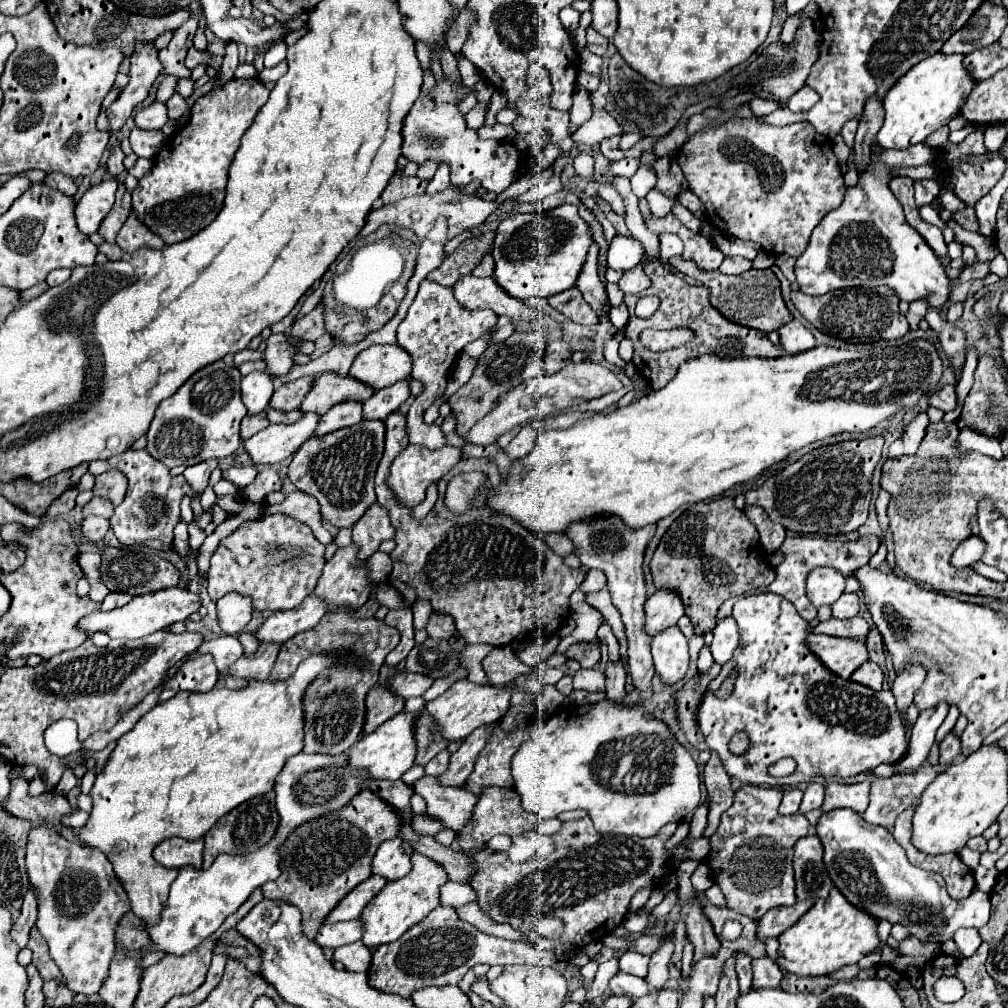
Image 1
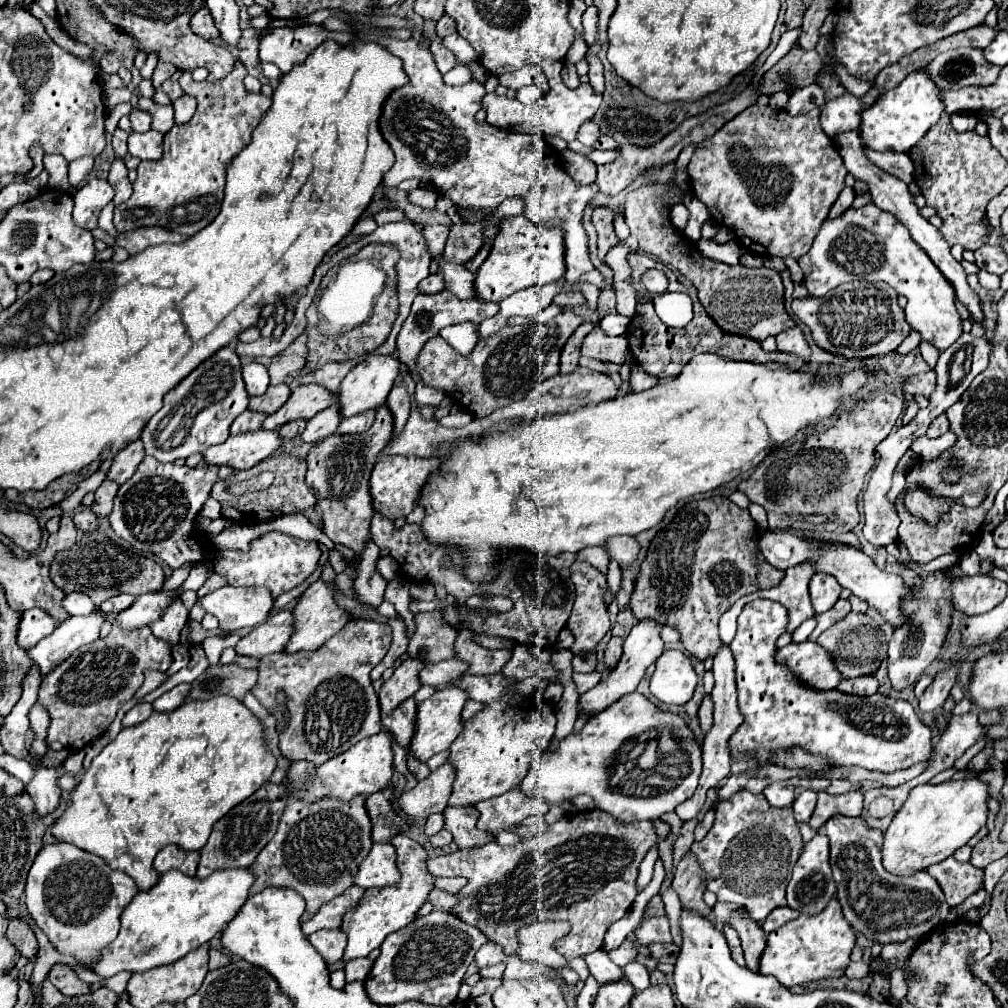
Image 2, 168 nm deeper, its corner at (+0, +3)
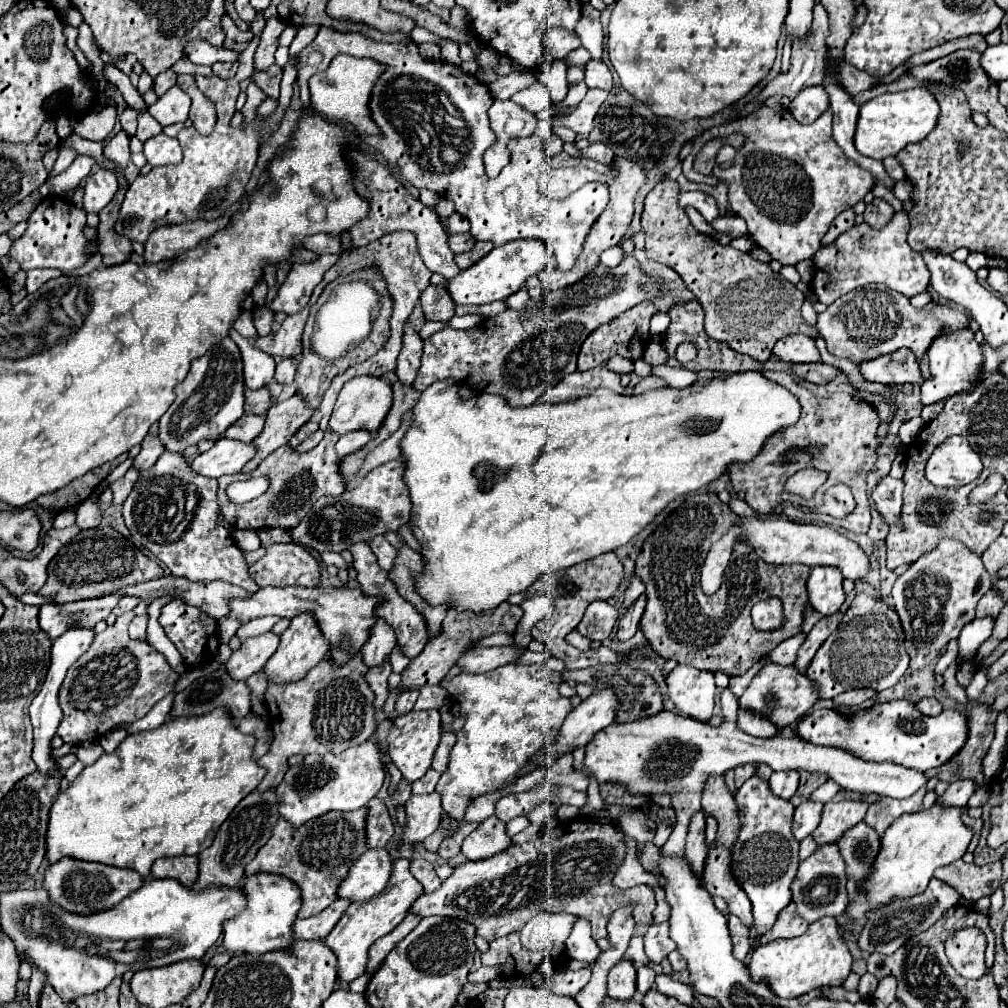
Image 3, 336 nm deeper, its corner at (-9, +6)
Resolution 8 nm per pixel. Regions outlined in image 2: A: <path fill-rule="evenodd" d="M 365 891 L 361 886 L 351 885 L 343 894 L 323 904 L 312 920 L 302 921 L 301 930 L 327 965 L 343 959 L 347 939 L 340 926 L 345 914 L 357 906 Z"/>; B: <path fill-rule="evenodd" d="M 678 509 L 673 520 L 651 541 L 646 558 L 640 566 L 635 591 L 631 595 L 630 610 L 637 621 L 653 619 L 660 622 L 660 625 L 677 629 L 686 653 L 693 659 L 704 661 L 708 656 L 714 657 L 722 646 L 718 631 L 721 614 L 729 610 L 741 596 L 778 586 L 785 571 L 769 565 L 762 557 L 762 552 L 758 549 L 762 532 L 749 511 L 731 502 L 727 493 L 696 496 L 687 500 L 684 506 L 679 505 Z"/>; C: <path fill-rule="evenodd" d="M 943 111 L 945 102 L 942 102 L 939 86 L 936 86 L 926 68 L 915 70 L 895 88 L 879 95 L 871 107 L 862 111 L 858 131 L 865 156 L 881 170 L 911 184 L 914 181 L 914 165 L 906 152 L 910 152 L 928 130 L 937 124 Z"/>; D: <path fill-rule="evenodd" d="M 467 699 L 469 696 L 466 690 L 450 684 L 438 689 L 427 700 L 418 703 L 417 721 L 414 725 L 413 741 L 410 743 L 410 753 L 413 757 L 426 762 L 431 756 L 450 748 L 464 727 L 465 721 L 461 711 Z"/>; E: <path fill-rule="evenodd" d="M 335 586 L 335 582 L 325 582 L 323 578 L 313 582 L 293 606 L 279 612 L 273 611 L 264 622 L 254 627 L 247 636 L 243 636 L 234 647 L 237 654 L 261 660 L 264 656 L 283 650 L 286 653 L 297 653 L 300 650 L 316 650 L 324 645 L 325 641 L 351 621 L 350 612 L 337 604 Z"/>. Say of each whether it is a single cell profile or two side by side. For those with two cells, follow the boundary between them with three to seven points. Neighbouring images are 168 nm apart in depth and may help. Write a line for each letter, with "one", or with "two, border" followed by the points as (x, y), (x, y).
A: two, border (339, 927), (318, 929), (308, 936)
B: one
C: two, border (864, 147), (882, 152), (893, 150), (905, 153)
D: one
E: two, border (293, 606), (293, 630), (283, 646), (285, 649)

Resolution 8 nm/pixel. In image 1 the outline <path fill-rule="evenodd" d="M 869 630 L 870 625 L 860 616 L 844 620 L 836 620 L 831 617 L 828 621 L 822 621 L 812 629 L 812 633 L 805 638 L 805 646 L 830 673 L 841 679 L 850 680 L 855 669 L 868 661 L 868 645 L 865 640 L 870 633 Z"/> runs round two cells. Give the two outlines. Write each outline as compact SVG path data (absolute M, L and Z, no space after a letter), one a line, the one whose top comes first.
M860 616L852 619L836 620L834 617L828 621L820 622L812 632L815 634L825 634L825 636L841 637L850 640L863 642L867 640L870 633L870 625Z
M811 633L805 638L805 646L830 673L850 680L855 669L868 661L868 645L865 641Z

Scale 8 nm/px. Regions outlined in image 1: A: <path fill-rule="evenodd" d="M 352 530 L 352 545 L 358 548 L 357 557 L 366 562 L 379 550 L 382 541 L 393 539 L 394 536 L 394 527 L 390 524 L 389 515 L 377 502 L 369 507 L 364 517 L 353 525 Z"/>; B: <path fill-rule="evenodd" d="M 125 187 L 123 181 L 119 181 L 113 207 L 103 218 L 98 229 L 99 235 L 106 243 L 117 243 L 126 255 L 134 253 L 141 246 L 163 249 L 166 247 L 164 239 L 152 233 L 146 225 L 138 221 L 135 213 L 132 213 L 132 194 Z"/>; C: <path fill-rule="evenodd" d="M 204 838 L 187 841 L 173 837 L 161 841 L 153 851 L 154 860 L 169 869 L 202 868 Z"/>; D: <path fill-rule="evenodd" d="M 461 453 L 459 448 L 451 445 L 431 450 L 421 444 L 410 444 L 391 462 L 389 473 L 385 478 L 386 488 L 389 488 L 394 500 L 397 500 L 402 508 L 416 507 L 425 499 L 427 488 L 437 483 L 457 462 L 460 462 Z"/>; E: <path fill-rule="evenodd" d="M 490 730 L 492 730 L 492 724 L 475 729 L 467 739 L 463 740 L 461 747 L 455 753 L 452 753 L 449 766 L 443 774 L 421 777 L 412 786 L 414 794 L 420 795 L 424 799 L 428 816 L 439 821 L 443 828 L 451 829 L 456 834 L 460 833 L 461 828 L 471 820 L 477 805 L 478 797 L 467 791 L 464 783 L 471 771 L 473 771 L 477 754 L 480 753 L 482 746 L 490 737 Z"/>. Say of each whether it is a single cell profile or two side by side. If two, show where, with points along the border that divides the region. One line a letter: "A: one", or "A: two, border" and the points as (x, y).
A: one
B: two, border (131, 212), (116, 233), (116, 242)
C: one
D: one
E: two, border (436, 775), (436, 781), (441, 785), (446, 787), (463, 786)

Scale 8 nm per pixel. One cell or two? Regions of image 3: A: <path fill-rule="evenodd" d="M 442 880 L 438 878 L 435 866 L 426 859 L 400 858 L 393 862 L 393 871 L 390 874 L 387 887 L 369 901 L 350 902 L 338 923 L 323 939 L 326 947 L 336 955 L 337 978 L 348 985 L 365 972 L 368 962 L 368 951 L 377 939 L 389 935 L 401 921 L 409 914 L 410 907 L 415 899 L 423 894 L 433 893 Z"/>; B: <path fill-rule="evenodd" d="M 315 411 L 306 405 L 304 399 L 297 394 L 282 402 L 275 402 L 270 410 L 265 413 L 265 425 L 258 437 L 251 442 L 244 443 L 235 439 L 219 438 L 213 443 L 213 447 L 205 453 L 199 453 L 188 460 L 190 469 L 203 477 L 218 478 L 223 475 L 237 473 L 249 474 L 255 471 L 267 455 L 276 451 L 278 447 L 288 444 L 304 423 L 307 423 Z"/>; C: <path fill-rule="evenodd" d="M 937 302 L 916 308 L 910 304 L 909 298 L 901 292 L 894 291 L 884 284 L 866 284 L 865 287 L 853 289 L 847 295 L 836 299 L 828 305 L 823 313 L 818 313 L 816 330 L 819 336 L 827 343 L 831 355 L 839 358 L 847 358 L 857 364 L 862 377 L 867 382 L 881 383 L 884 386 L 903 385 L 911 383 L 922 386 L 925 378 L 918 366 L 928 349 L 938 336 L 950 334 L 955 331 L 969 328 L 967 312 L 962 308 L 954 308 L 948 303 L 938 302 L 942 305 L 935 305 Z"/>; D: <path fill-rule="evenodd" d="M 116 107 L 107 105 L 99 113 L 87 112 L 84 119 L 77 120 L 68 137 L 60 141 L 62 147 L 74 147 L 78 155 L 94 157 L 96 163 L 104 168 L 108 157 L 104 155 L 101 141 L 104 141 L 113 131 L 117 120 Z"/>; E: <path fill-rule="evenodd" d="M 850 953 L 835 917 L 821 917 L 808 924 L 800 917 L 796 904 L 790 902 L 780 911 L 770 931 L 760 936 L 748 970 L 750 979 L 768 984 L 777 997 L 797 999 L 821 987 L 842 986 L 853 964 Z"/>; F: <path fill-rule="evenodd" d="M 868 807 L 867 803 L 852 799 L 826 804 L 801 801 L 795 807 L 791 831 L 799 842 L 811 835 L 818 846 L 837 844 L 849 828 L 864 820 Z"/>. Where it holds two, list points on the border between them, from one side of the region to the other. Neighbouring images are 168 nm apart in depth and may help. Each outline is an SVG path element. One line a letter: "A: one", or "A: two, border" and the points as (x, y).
A: two, border (411, 861), (409, 863), (409, 872), (421, 885), (425, 893)
B: two, border (251, 442), (255, 452), (241, 469), (241, 472)
C: two, border (857, 364), (865, 359), (875, 358), (900, 347), (910, 350), (918, 364)
D: two, border (72, 133), (74, 132), (85, 138), (100, 142)
E: two, border (809, 924), (801, 934), (759, 944)
F: two, border (823, 804), (819, 822), (811, 835)

